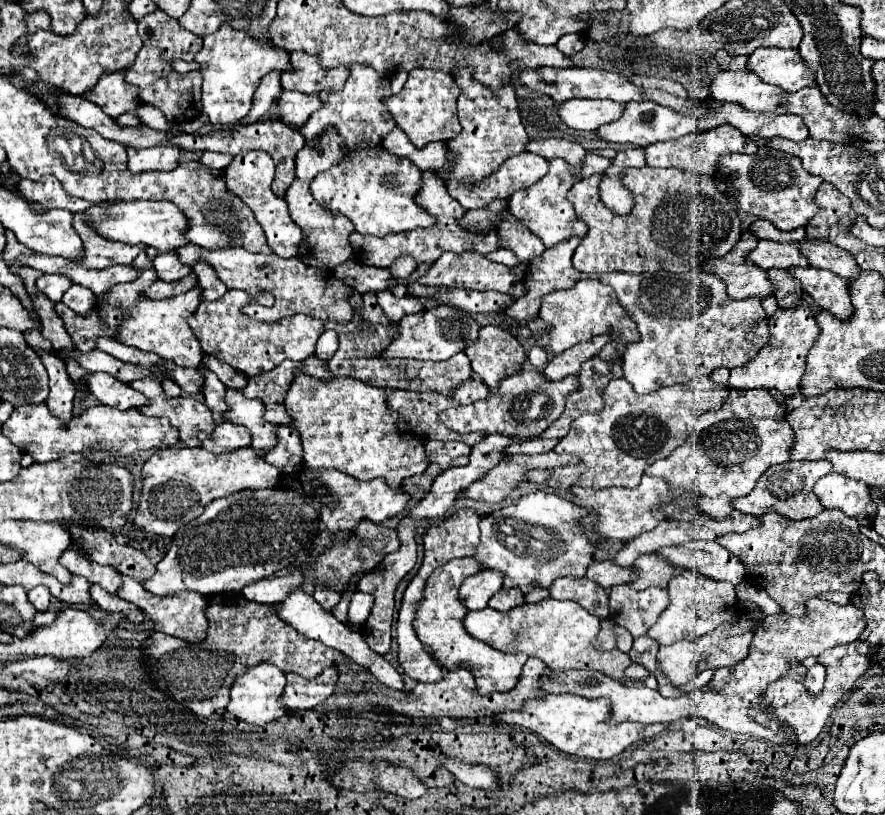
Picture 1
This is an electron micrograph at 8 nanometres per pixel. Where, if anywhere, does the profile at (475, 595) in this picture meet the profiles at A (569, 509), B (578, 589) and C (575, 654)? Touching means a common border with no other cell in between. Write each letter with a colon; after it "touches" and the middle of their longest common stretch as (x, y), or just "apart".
A: touches (497, 570)
B: apart
C: touches (478, 609)

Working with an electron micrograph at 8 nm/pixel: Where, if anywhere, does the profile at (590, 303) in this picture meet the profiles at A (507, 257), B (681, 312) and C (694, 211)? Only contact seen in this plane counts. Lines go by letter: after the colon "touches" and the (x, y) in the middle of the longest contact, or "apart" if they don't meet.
A: apart
B: touches (625, 312)
C: touches (590, 276)

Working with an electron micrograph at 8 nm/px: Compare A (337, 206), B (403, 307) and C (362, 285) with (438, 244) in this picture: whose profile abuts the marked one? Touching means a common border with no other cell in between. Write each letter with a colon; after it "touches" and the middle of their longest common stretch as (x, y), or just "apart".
A: touches (408, 230)
B: apart
C: touches (368, 264)

